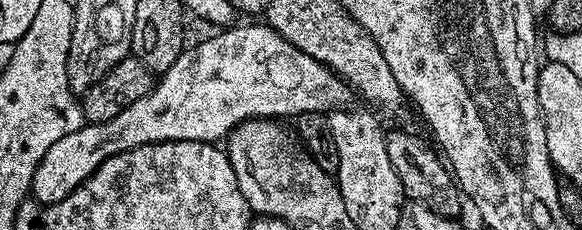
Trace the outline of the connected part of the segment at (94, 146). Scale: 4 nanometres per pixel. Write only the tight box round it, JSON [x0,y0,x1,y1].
[30,23,354,204]

